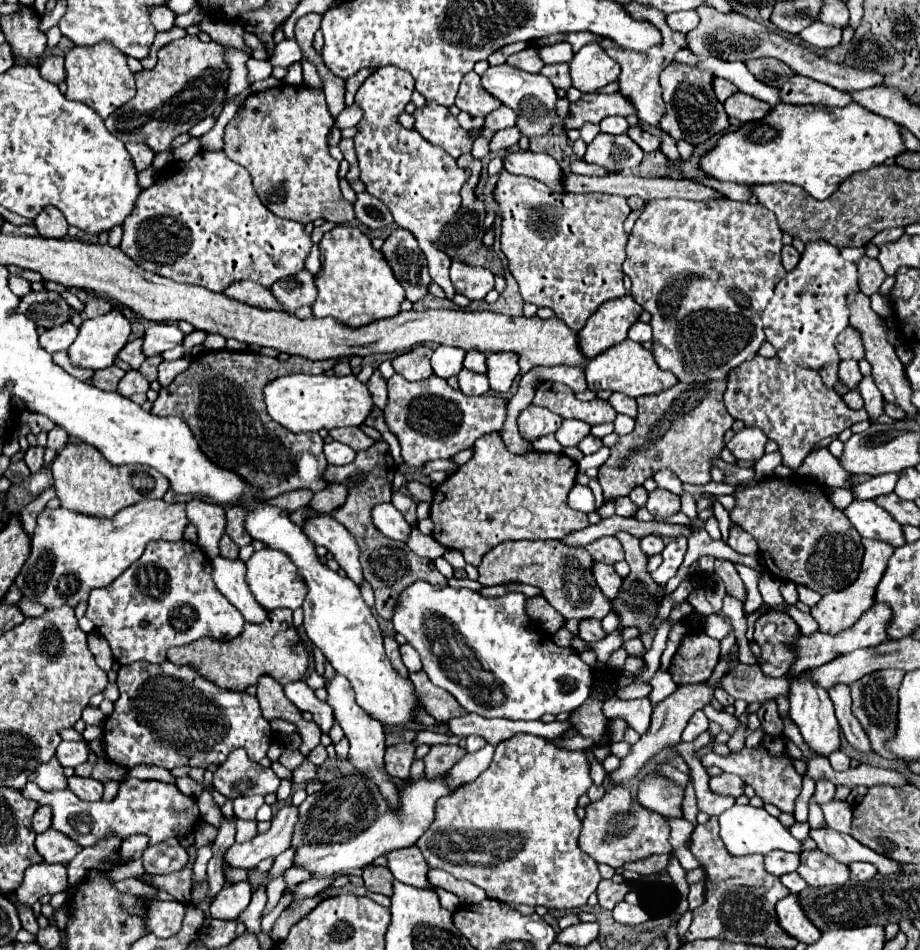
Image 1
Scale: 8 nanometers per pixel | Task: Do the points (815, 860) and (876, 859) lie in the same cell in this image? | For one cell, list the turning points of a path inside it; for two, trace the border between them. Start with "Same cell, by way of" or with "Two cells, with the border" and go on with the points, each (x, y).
Two cells, with the border (818, 849), (820, 849), (822, 852), (825, 852), (826, 854), (829, 854), (830, 856), (832, 856), (832, 858), (839, 860), (841, 863), (849, 865)

